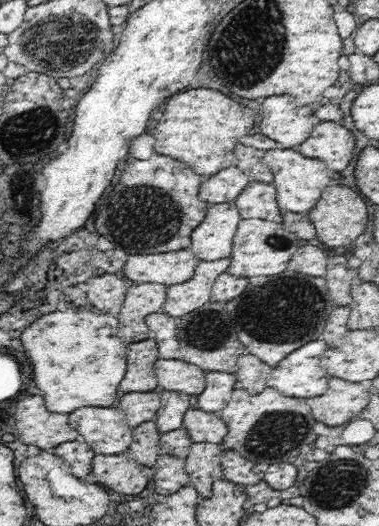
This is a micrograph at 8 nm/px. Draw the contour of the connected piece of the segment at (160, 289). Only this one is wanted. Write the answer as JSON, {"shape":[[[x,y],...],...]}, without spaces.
{"shape":[[[131,283],[118,314],[119,335],[127,344],[151,338],[146,316],[159,313],[168,287],[155,283]]]}

